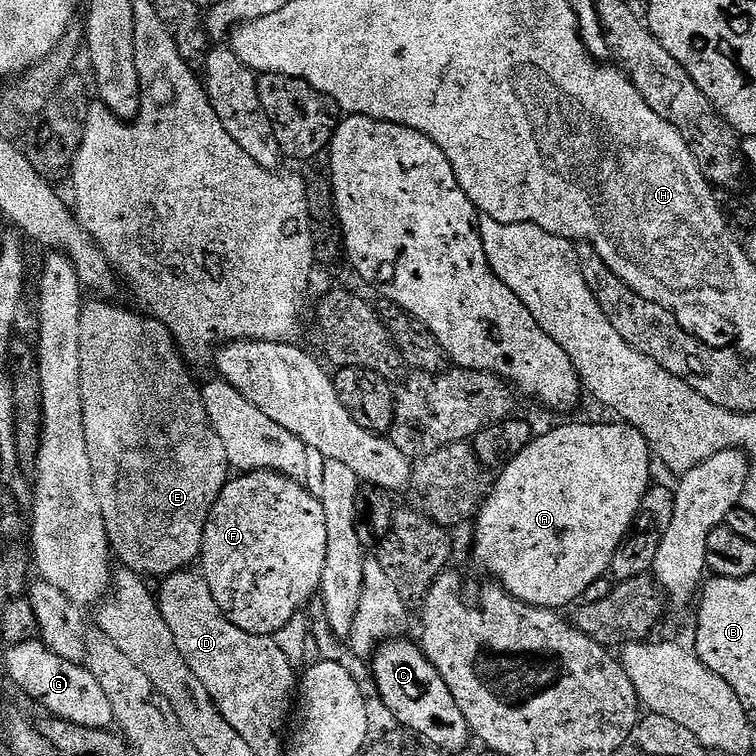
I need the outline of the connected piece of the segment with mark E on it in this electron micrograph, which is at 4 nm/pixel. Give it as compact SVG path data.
M95 302L95 304L85 303L80 309L80 325L78 326L78 346L80 366L78 369L78 419L80 421L80 434L84 442L84 454L88 462L88 470L90 473L90 479L92 482L92 493L96 496L96 511L102 514L102 522L104 523L104 529L108 535L108 546L113 557L116 556L120 559L119 563L123 567L128 568L130 571L139 574L141 577L149 578L148 576L157 576L157 578L163 578L165 576L171 576L174 572L182 572L191 569L193 565L197 563L200 554L200 543L204 537L204 524L208 520L208 510L212 506L212 501L218 498L218 494L224 489L225 484L230 479L230 465L226 458L226 450L222 446L222 442L218 438L218 434L212 429L212 423L208 420L208 415L204 413L204 401L202 399L201 389L196 388L194 381L188 377L188 372L184 369L185 361L182 359L181 353L175 353L172 351L172 344L169 344L169 338L167 332L164 332L164 328L160 328L159 324L144 323L144 320L133 319L132 316L125 315L124 309L121 312L113 311L111 308L106 308L102 302Z

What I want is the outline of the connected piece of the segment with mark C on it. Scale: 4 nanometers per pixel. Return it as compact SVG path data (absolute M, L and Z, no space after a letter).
M393 638L377 647L371 657L372 676L376 679L376 688L380 691L380 700L388 707L388 712L404 728L417 732L429 745L439 749L452 750L456 743L464 744L470 740L470 729L462 710L458 710L458 702L454 702L454 694L442 682L438 670L424 654L419 643L411 644L405 638Z

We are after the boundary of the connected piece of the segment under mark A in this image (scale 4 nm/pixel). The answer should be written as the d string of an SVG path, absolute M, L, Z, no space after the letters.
M612 422L616 424L564 424L561 428L552 428L549 432L537 435L514 458L510 463L503 465L491 485L488 499L484 501L478 515L475 517L476 536L480 539L480 545L476 548L476 556L480 559L480 564L489 572L491 579L506 589L516 600L521 600L527 604L533 604L539 608L550 608L553 610L564 610L567 604L575 605L581 599L580 595L599 578L607 573L612 567L612 560L615 558L618 546L624 542L624 537L628 534L628 529L632 526L632 519L636 516L638 506L642 498L648 493L652 476L652 464L654 457L649 449L648 440L641 432L623 422Z

